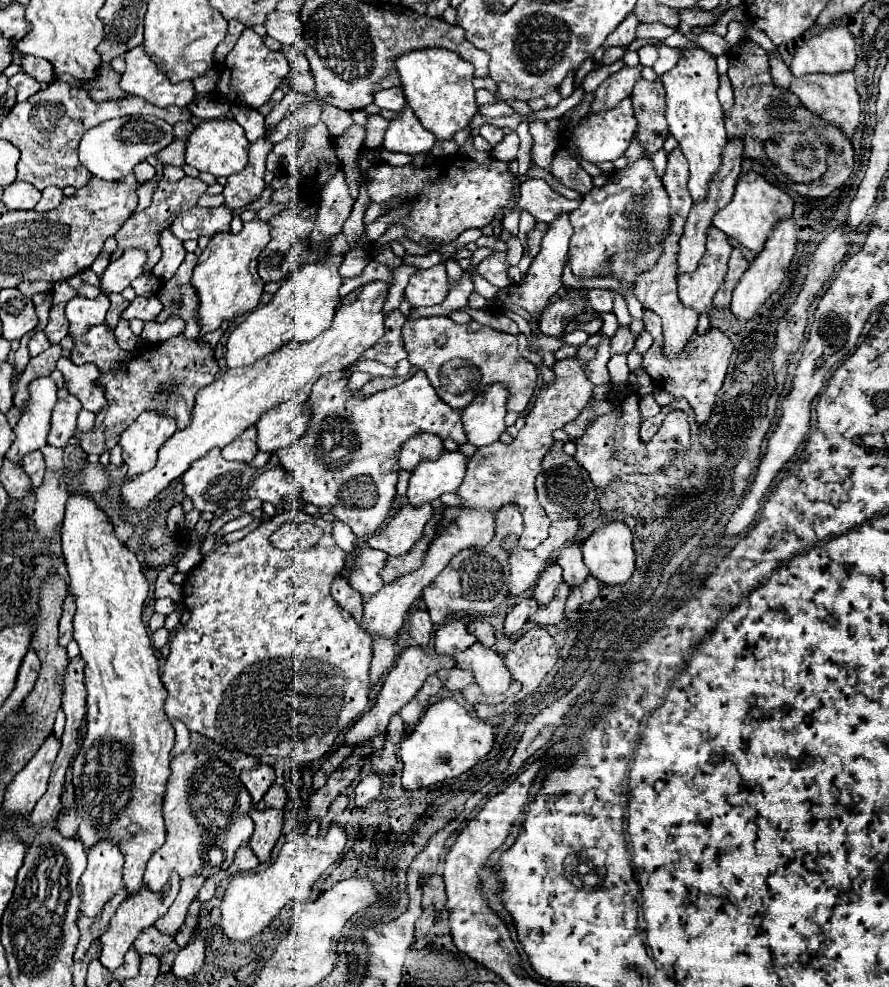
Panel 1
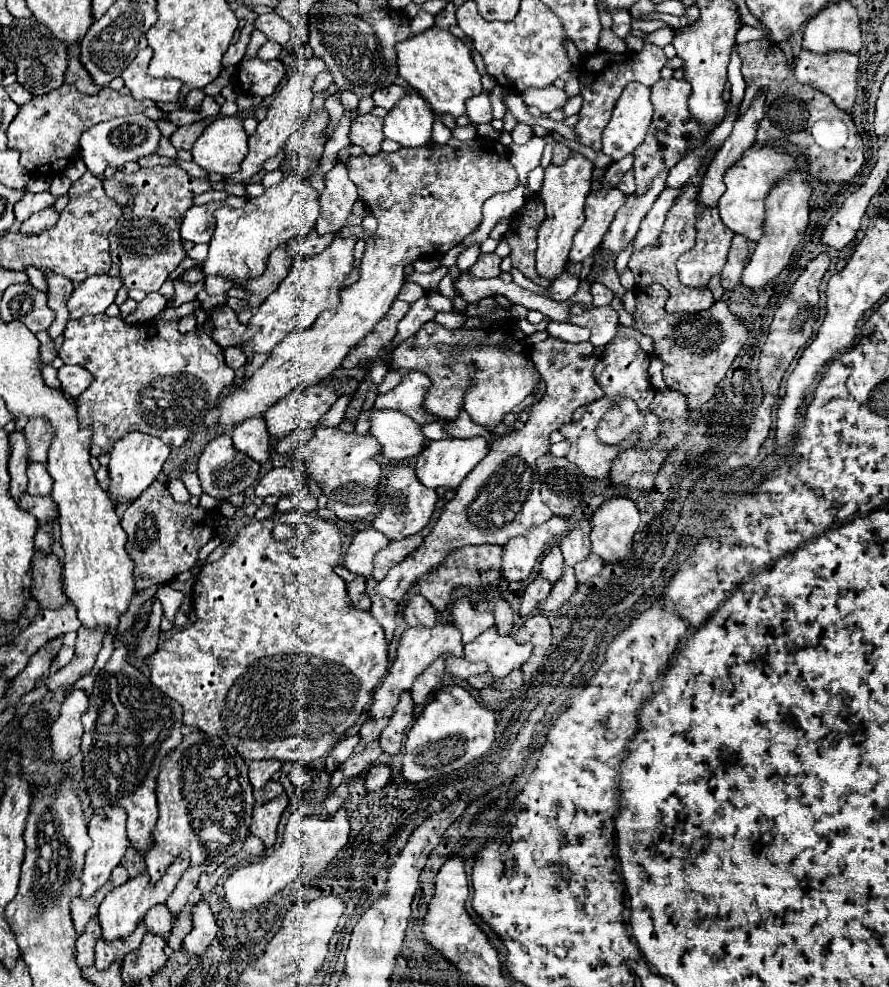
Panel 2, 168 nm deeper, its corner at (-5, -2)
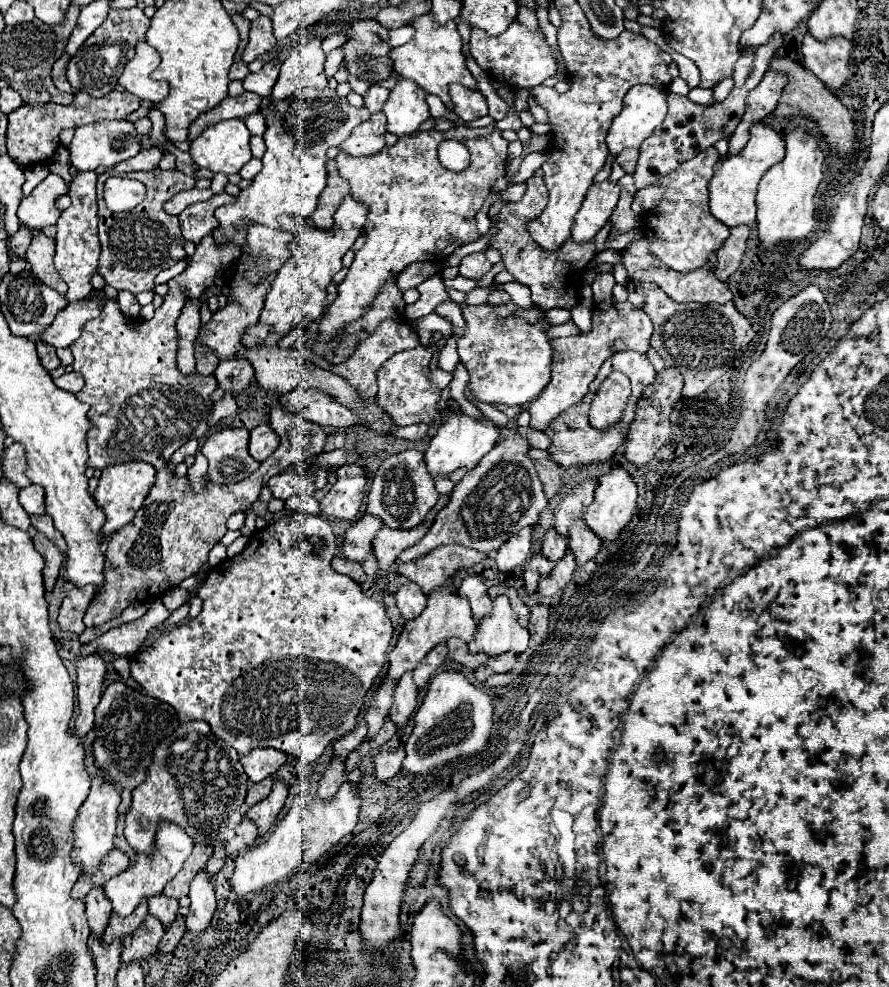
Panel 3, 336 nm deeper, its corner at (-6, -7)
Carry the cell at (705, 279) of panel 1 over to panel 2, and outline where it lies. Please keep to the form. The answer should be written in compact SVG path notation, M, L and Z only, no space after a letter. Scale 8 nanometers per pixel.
M698 207L696 211L696 245L688 253L684 253L678 259L678 275L680 281L688 287L708 287L708 281L712 275L720 275L726 261L728 261L728 251L732 243L732 231L728 231L718 215L716 209L702 209Z

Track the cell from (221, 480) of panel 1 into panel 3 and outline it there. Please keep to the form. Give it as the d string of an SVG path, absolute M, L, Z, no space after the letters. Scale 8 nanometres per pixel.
M225 428L213 432L201 448L209 460L209 480L215 484L233 484L253 474L259 468L259 462L251 458L247 444L247 428Z

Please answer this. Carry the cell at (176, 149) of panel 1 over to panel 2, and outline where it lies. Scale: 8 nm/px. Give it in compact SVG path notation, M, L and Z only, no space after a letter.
M198 121L198 123L192 123L192 125L180 127L180 129L170 137L172 145L176 147L176 151L180 151L180 149L190 151L190 149L192 149L192 145L196 143L196 139L200 137L200 133L204 131L204 127L206 127L206 123L204 123L204 121Z

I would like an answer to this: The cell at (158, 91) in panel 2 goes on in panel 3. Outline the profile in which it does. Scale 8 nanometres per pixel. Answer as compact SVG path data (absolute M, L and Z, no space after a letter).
M137 42L135 56L125 64L123 74L119 76L119 84L141 100L161 102L167 96L169 86L165 82L151 80L150 76L160 62L159 52L155 48L151 48L147 42Z

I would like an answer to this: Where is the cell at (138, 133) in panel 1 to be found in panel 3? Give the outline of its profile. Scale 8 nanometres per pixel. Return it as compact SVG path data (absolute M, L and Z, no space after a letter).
M103 120L87 124L75 130L75 136L69 144L69 162L77 170L95 170L97 166L115 166L123 160L129 160L141 152L141 136L135 132L133 124L127 120Z

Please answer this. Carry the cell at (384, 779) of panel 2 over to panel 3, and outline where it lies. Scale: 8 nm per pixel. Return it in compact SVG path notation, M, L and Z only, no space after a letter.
M395 748L395 750L381 750L375 756L375 776L381 782L387 782L389 778L393 778L403 764L405 758L405 750L403 748Z

